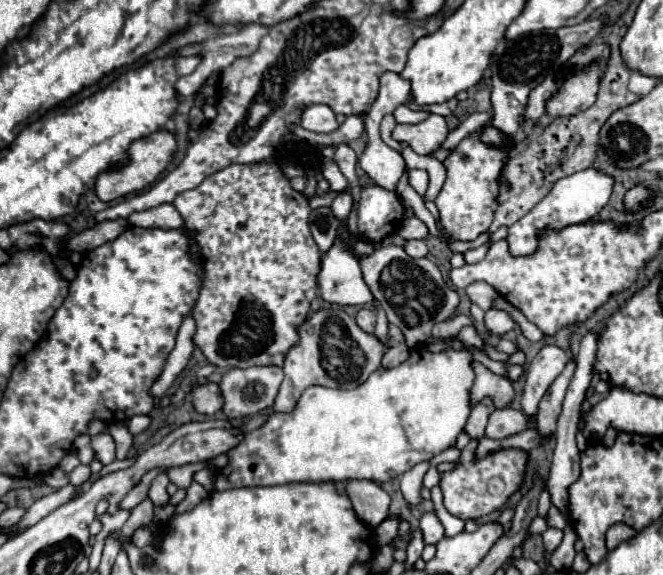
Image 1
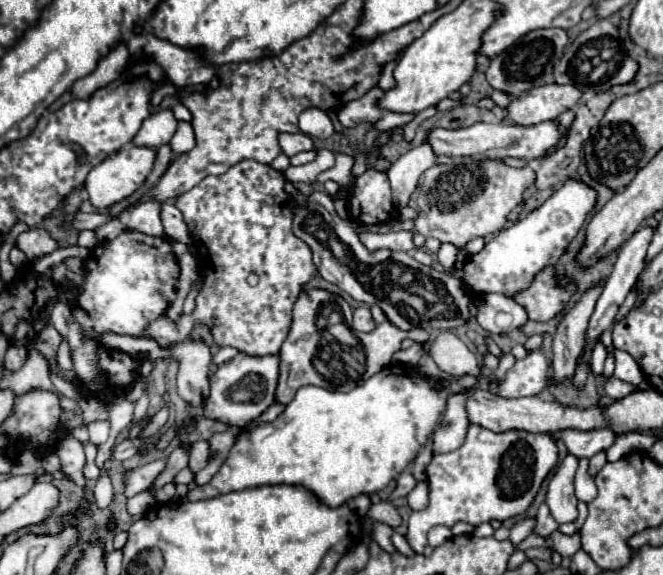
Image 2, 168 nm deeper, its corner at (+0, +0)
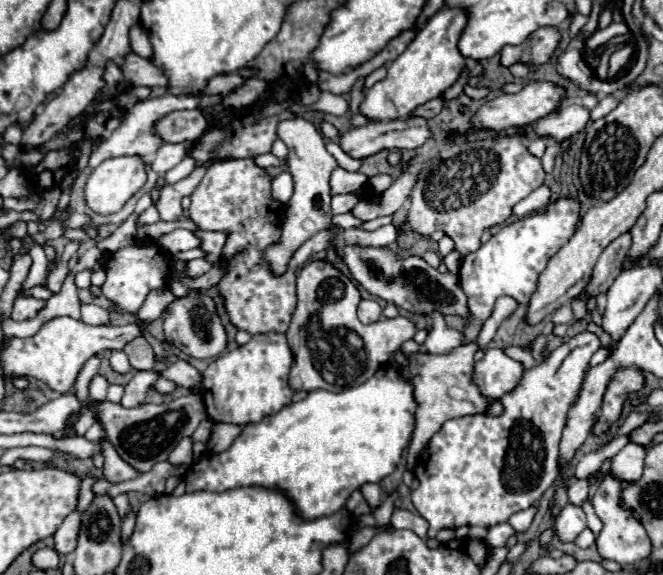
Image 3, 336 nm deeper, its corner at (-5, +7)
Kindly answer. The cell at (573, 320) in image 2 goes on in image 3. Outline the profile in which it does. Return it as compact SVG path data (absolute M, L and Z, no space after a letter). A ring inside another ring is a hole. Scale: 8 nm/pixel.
M624 233L620 235L618 239L614 239L600 255L596 267L594 267L594 273L592 273L592 279L588 281L588 285L584 287L582 291L582 299L588 301L592 297L598 297L600 293L606 293L608 287L614 283L616 275L620 275L622 267L620 263L624 263L624 257L630 249L630 243L632 243L632 237L630 233Z

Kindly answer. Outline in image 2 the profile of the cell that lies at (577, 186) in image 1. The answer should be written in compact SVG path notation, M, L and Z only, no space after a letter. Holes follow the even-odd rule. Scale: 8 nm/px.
M567 180L557 192L553 192L553 196L549 200L545 200L537 210L529 212L525 218L517 220L515 224L503 228L491 242L485 244L485 248L477 254L471 254L467 260L465 260L465 266L463 266L463 284L467 286L469 294L471 296L481 296L481 294L489 294L489 292L497 292L497 294L505 294L509 298L515 298L519 292L527 290L535 276L547 268L547 266L553 266L559 256L565 252L567 244L577 236L579 228L583 226L589 210L593 210L595 206L595 200L597 200L597 194L595 190L591 190L587 184L583 182L577 182L577 180Z

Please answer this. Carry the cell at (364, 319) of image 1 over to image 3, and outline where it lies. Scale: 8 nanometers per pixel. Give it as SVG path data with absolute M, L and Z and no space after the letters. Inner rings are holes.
M374 299L360 301L360 305L358 305L358 319L362 323L374 323L374 321L380 319L380 315L382 315L382 307L378 305L378 301L374 301Z

